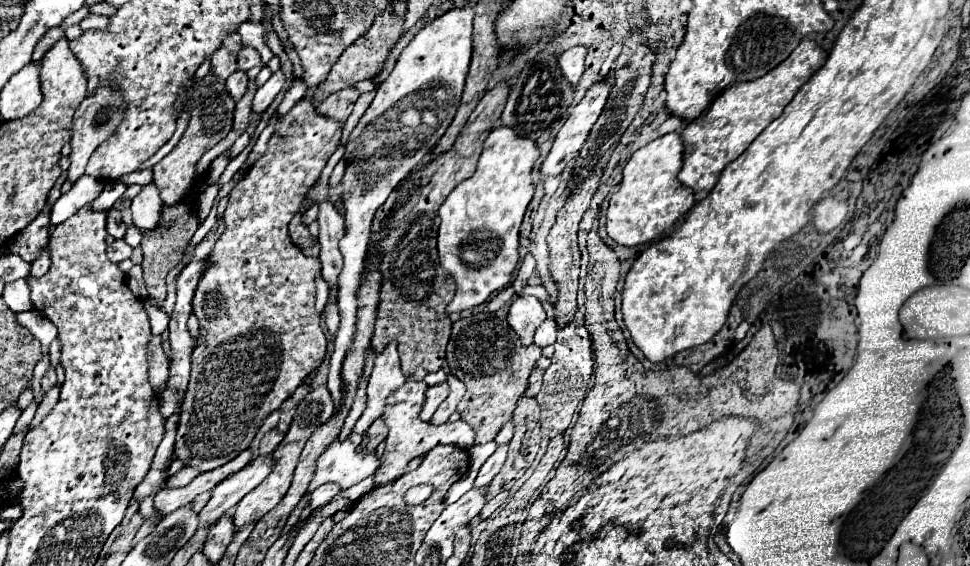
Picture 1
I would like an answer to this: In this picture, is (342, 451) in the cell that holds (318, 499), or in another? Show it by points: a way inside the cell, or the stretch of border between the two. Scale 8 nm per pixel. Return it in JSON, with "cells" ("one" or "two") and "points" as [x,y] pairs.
{"cells":"two","points":[[310,495],[310,493],[315,488],[318,488],[319,486],[322,486],[324,483],[329,482],[339,484],[342,491]]}

